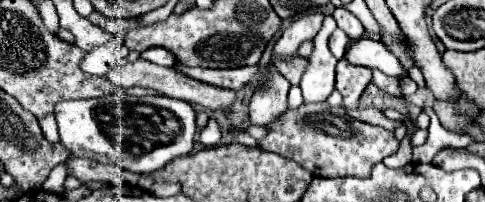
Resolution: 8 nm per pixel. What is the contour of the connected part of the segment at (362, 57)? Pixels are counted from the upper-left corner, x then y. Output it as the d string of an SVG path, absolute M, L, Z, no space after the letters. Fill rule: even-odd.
M360 38L360 40L352 42L350 48L346 50L344 58L356 66L378 68L384 74L404 76L404 68L396 60L396 56L392 56L392 52L388 52L384 48L384 44L380 44L380 40L376 40L376 38Z

